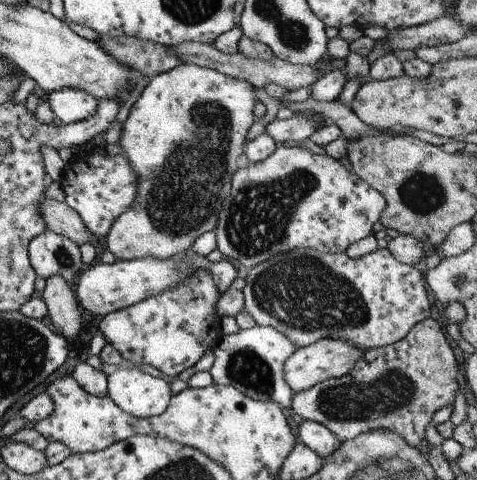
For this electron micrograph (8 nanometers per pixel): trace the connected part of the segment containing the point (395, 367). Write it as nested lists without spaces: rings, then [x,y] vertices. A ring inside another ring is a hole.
[[[427,318],[412,326],[401,340],[381,348],[366,350],[345,376],[327,379],[311,388],[293,392],[290,409],[303,420],[319,422],[340,442],[370,430],[385,428],[396,431],[409,446],[420,447],[424,444],[423,432],[432,415],[442,407],[451,406],[455,402],[458,386],[455,381],[457,367],[453,356],[441,328],[435,320]]]

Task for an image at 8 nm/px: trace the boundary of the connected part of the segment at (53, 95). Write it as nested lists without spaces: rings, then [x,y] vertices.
[[[61,88],[49,92],[46,103],[54,118],[63,124],[69,124],[89,118],[96,110],[97,100],[79,89]]]

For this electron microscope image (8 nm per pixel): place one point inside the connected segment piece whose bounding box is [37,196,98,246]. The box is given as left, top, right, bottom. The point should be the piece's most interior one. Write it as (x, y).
(58, 217)

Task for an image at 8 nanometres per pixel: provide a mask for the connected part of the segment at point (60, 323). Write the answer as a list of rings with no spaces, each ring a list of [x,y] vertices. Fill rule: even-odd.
[[[49,276],[45,279],[41,298],[47,308],[47,318],[63,338],[74,339],[79,332],[81,322],[80,306],[71,284],[61,276]]]

